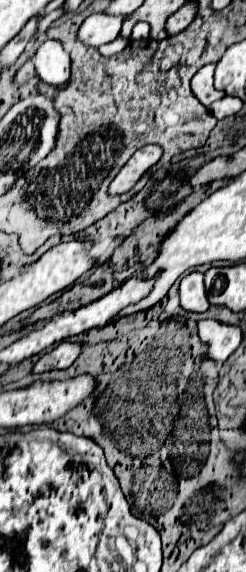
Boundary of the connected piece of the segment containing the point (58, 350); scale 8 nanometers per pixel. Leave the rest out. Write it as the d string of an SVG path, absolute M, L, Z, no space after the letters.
M64 340L60 346L56 346L52 352L46 352L34 366L34 372L54 370L54 368L68 368L84 350L82 342L68 342Z

